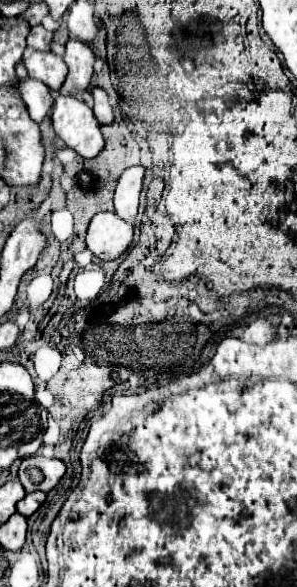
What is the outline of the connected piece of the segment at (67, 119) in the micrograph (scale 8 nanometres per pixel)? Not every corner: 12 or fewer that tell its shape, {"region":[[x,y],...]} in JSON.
{"region":[[57,95],[55,133],[85,159],[105,147],[93,109]]}

